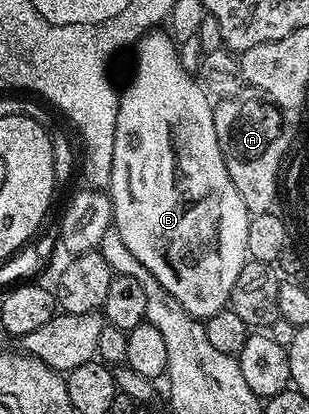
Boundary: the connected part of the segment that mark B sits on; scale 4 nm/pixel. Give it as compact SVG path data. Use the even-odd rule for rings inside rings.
M166 29L148 30L138 42L134 43L135 71L131 74L131 83L122 87L117 110L117 140L113 142L113 172L109 193L111 207L115 213L113 230L125 240L125 248L141 260L141 264L155 277L157 284L169 292L195 318L208 320L214 314L228 309L233 292L233 284L237 284L237 276L241 276L241 268L246 266L249 259L247 245L249 244L249 224L252 215L245 208L245 200L241 200L241 192L237 192L237 184L229 176L229 168L225 168L225 160L221 156L221 148L217 144L217 128L213 128L213 102L206 89L197 81L196 75L183 67L179 59L176 43Z

